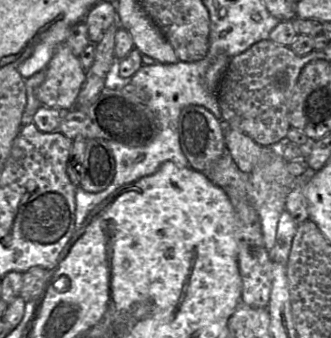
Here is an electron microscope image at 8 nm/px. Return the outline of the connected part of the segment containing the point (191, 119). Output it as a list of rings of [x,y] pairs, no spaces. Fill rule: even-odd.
[[[188,105],[179,117],[179,138],[189,166],[206,172],[228,151],[225,125],[207,108]]]

